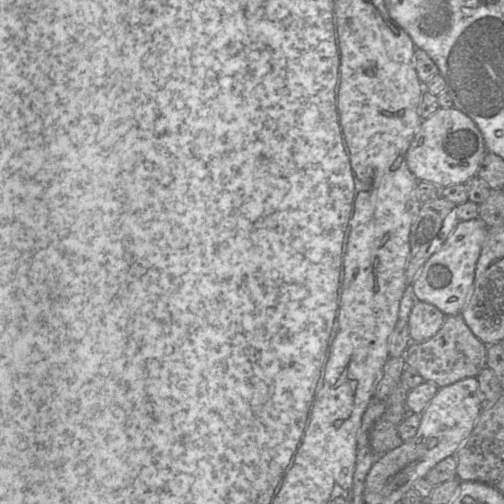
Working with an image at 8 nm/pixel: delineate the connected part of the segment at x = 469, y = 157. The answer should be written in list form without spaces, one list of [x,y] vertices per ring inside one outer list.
[[[439,107],[420,123],[406,152],[406,162],[419,181],[448,187],[464,185],[477,176],[485,154],[483,136],[473,120],[455,108]]]

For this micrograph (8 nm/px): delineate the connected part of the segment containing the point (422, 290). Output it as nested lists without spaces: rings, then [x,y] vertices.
[[[480,218],[459,221],[442,247],[423,265],[412,283],[416,299],[437,307],[445,316],[461,315],[473,290],[476,264],[488,234]]]

